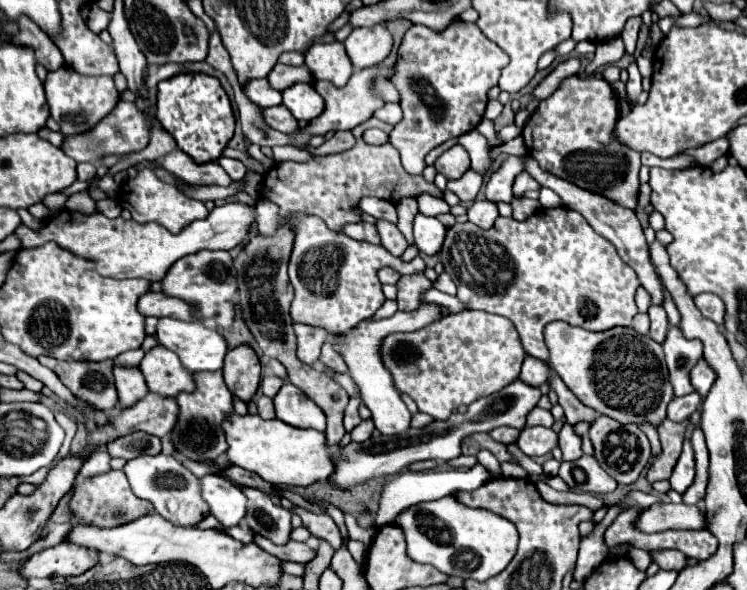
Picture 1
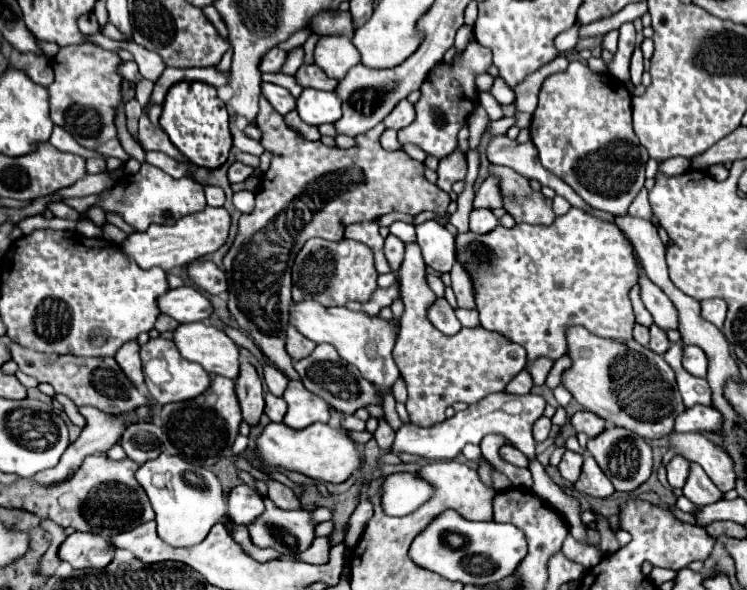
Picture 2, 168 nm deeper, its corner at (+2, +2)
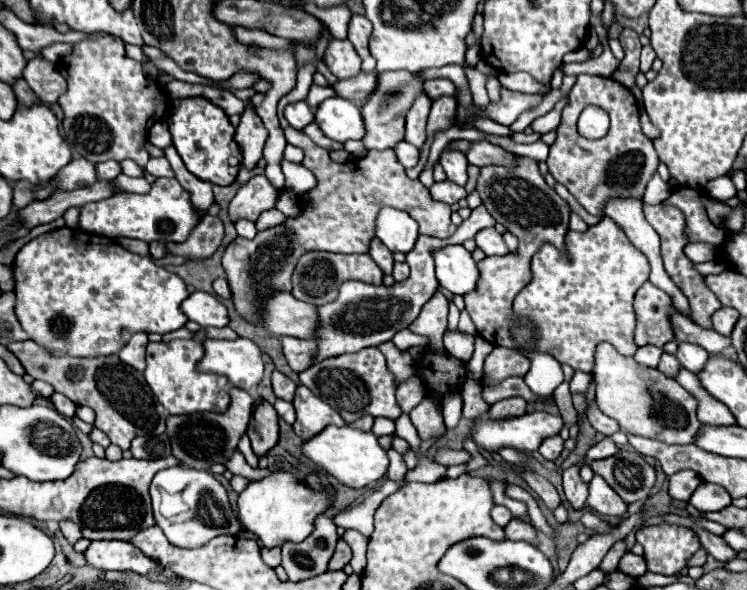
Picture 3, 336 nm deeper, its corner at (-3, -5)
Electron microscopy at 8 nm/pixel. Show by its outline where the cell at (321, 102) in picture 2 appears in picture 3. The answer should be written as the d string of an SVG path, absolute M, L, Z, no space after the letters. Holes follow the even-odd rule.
M332 97L320 103L316 109L316 123L326 133L326 137L338 143L346 143L348 139L362 139L366 133L360 109L342 97Z

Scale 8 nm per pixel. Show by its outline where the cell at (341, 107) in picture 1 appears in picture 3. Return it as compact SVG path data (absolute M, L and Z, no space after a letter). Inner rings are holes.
M386 71L378 75L378 87L372 93L372 97L364 101L362 107L362 117L366 125L366 137L362 141L366 149L394 149L400 141L404 141L406 113L420 89L422 89L422 81L412 73Z

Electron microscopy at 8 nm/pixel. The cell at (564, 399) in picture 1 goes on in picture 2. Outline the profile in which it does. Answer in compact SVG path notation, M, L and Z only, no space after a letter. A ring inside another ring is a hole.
M587 410L575 412L571 416L571 424L577 432L585 432L587 436L595 436L595 434L599 434L599 430L603 430L603 426L607 426L603 418L599 418L593 412L587 412Z

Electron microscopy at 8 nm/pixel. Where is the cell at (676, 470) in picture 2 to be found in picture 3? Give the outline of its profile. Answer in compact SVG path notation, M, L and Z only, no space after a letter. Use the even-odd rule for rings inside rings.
M678 471L670 477L670 495L678 501L688 501L694 489L700 485L700 477L692 471Z

